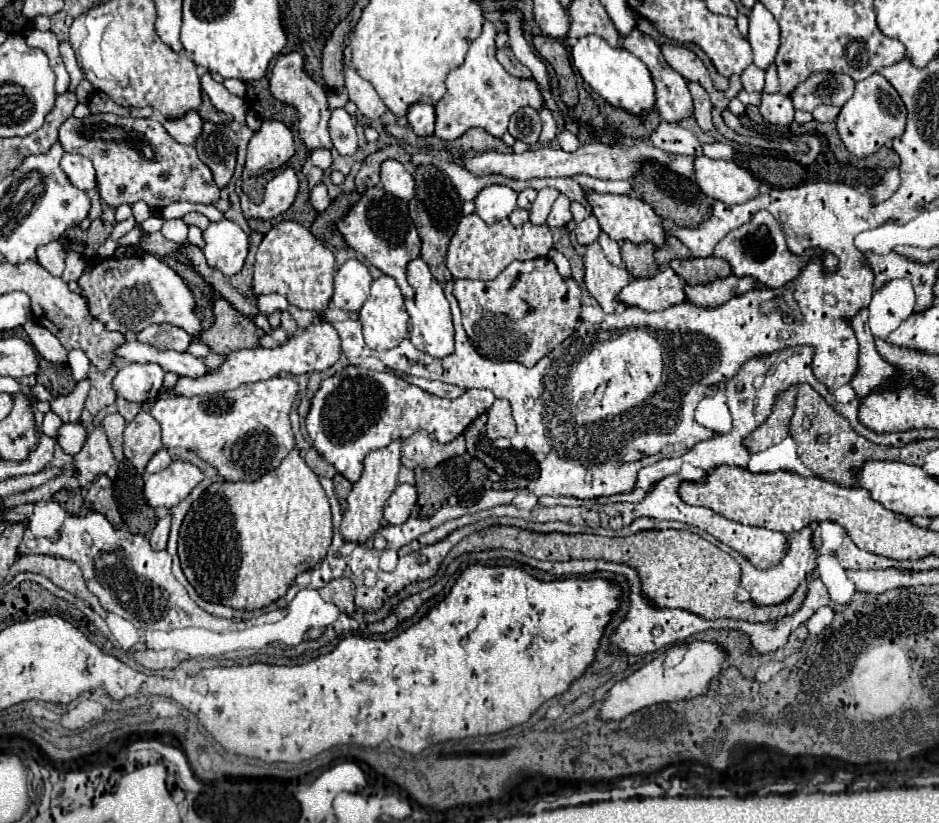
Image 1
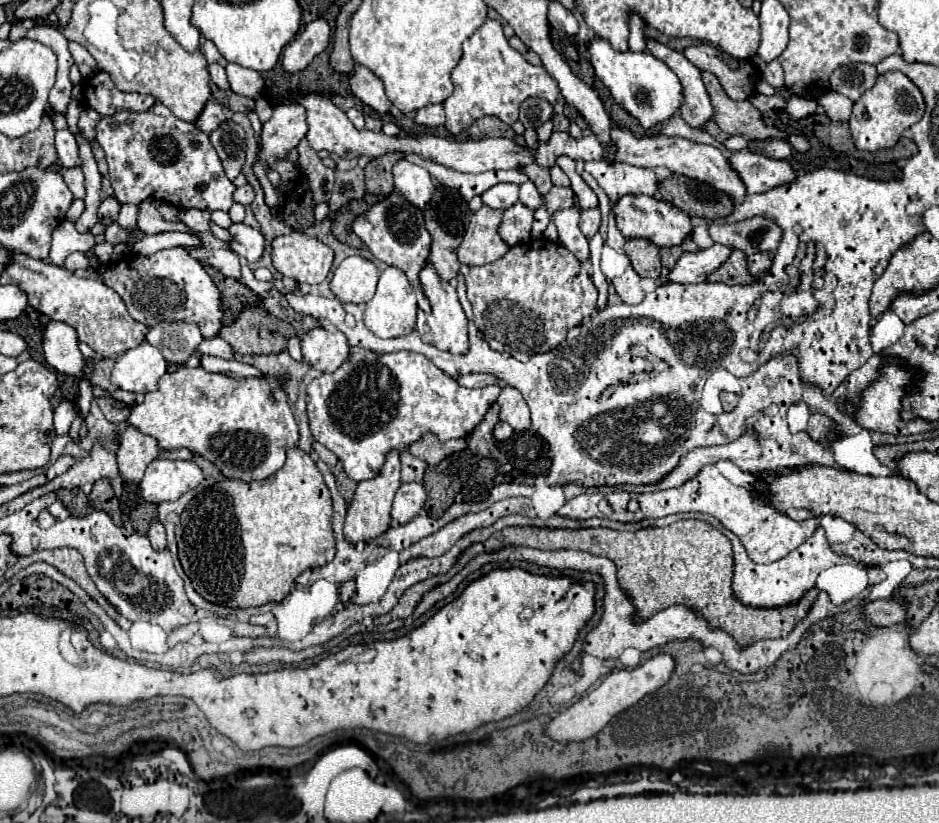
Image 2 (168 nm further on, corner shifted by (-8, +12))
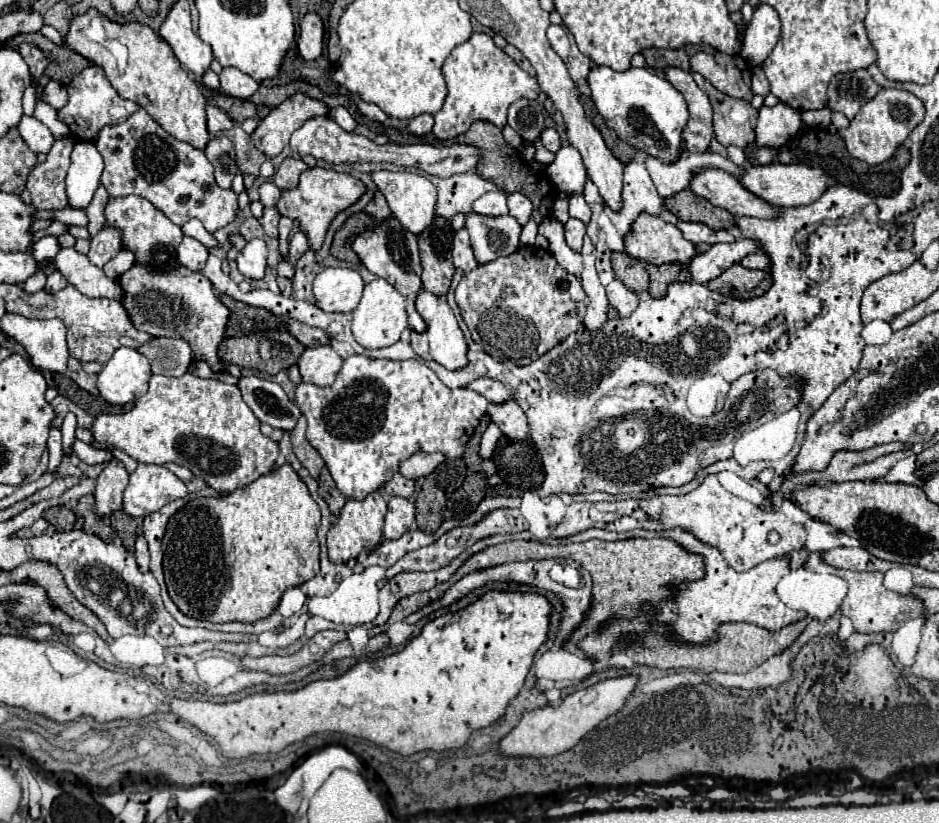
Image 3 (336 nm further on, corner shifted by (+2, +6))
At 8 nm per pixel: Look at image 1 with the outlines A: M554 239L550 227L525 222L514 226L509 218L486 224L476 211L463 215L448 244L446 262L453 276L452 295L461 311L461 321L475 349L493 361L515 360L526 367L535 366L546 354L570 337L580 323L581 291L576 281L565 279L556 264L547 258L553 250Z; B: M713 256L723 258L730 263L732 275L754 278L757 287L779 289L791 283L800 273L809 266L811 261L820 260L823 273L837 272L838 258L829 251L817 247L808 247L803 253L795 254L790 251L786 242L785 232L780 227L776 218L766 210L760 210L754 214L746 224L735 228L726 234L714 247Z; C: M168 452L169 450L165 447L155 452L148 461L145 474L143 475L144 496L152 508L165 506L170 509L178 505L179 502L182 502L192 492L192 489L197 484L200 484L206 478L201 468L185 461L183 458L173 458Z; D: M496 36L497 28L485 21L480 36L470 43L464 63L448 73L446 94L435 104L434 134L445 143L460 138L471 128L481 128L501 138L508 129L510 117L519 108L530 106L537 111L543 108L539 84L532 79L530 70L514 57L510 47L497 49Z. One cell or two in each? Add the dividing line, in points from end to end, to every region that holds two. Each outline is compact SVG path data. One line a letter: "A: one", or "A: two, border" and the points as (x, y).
A: two, border (546, 257), (535, 257), (523, 261), (515, 259), (491, 279), (458, 278), (453, 281)
B: one
C: two, border (174, 458), (162, 469), (154, 473), (145, 474)
D: two, border (497, 49), (495, 58), (507, 73), (521, 78), (531, 78)

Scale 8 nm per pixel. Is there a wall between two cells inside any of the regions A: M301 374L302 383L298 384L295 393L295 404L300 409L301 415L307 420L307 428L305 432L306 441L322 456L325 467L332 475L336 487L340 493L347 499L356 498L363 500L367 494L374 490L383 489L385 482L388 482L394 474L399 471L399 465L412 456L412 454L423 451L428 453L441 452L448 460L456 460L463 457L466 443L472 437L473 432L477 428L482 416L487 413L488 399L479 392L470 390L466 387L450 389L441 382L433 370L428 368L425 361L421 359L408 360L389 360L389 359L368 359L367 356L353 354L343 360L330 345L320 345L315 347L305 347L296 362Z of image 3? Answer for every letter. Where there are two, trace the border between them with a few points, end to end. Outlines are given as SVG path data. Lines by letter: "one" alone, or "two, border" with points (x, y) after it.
A: two, border (343, 360), (330, 385), (321, 386), (305, 381), (302, 382)

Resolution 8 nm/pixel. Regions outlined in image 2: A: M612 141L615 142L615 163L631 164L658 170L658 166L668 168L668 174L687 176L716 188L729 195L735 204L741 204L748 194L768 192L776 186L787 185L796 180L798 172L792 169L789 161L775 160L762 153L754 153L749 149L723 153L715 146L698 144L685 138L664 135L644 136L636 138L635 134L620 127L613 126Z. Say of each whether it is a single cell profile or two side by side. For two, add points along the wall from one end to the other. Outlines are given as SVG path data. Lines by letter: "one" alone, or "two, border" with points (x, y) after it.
A: two, border (728, 154), (729, 163), (739, 175), (747, 193)

